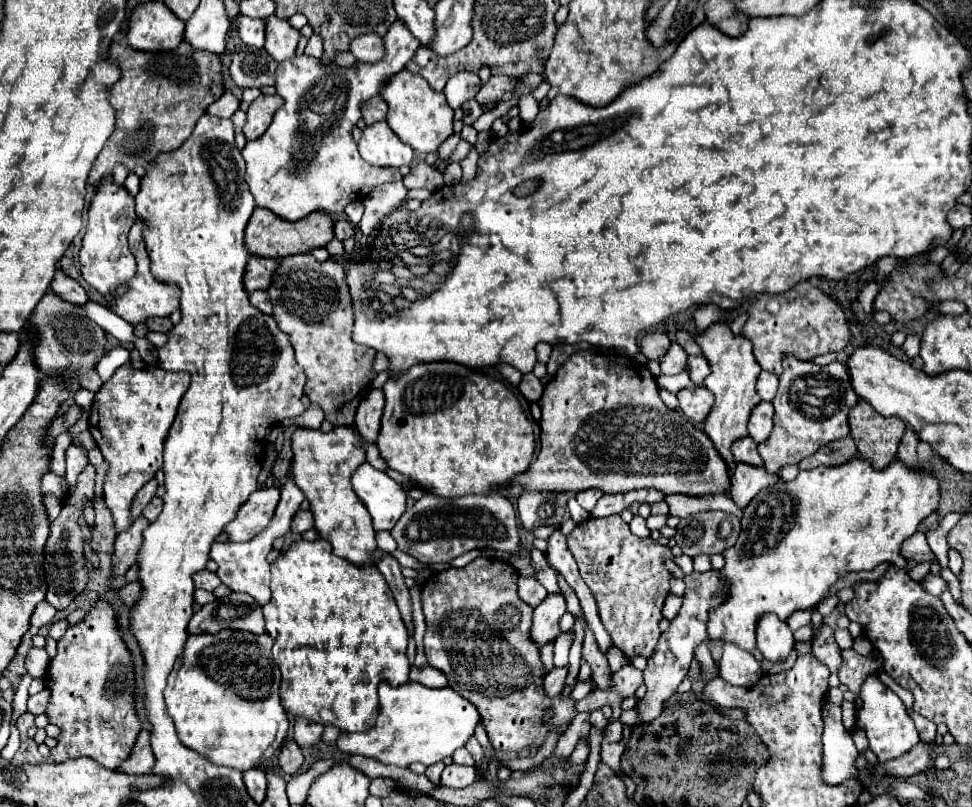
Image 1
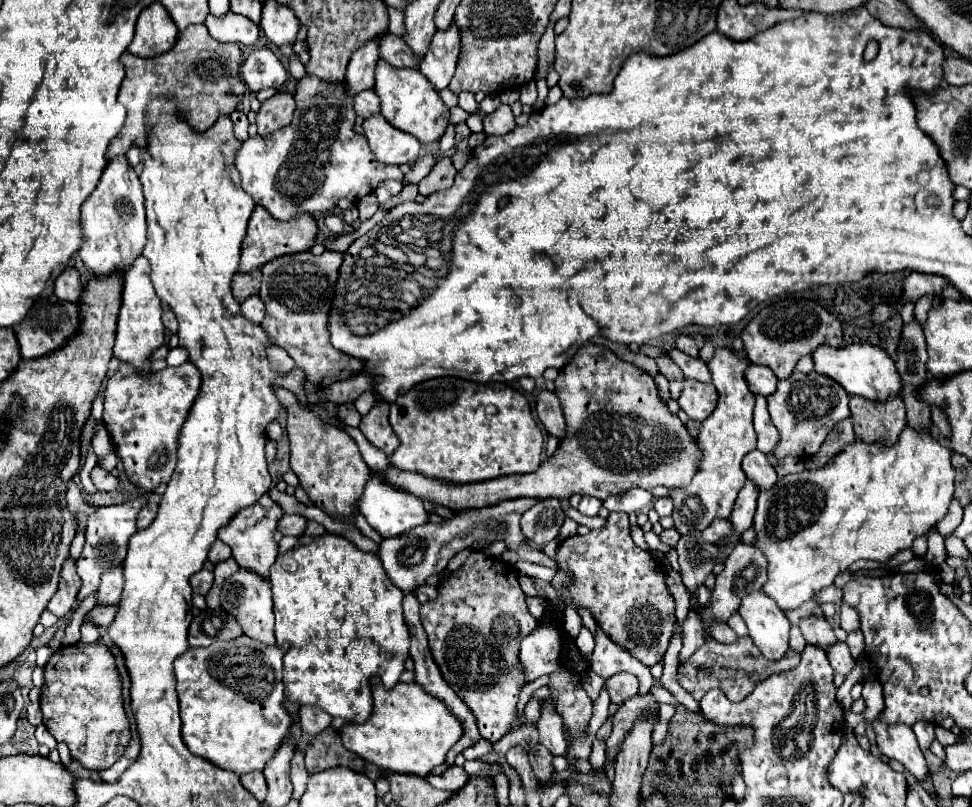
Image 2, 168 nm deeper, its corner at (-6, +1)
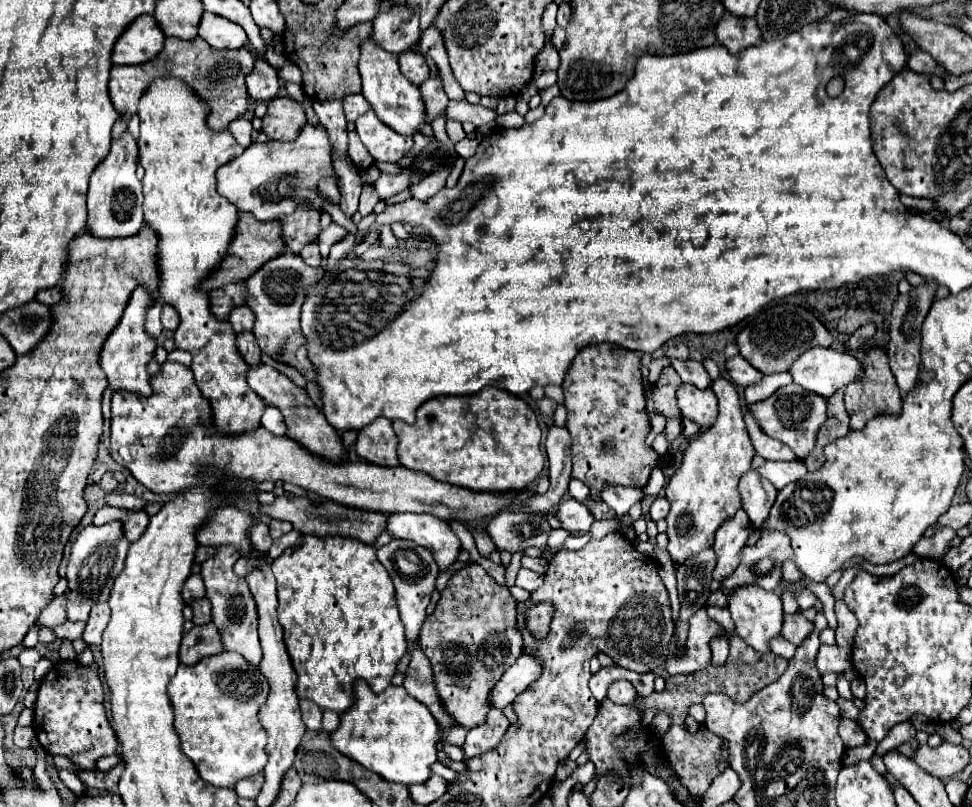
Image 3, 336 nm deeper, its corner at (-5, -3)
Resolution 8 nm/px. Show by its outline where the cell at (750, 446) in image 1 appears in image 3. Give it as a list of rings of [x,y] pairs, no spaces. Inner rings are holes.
[[[750,470],[740,478],[738,492],[742,510],[748,514],[752,528],[760,530],[770,514],[778,490],[774,488],[772,482],[764,480],[756,470]]]

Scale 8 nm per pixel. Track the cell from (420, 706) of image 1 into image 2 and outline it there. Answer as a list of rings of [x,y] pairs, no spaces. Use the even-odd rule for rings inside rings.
[[[377,678],[377,682],[371,680],[371,688],[375,698],[373,716],[363,724],[345,724],[341,728],[345,748],[383,770],[417,776],[427,776],[435,766],[443,764],[447,752],[465,734],[463,720],[443,700],[425,692],[419,682],[399,682],[395,688],[385,690]]]

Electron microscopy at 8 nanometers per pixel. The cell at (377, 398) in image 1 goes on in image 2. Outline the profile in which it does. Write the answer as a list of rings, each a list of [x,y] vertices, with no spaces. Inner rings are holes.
[[[379,400],[369,414],[363,416],[359,430],[365,434],[365,438],[377,446],[379,450],[383,450],[387,456],[393,454],[393,450],[397,448],[399,440],[389,424],[389,404],[385,400]]]

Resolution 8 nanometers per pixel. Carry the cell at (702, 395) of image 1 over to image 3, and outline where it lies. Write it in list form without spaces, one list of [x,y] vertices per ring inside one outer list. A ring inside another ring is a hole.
[[[682,384],[682,388],[676,392],[676,398],[684,418],[696,422],[702,430],[714,424],[718,416],[718,400],[710,388],[700,390],[692,384]]]

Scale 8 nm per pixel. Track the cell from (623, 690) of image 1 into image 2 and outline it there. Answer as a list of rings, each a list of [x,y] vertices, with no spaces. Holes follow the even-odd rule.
[[[629,672],[615,674],[615,676],[611,676],[607,680],[610,700],[611,702],[615,702],[615,704],[621,704],[629,696],[635,696],[637,688],[639,688],[639,680],[637,680],[637,676],[633,676]]]

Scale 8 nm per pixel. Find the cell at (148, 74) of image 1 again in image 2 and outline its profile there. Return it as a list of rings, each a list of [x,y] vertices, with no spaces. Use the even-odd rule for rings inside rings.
[[[205,24],[189,26],[185,32],[181,32],[181,42],[177,42],[169,52],[161,56],[141,58],[133,56],[131,52],[123,52],[121,64],[127,72],[117,100],[127,108],[127,120],[107,148],[107,160],[129,152],[133,146],[139,148],[139,152],[145,152],[147,106],[157,98],[173,100],[177,106],[177,116],[183,118],[195,132],[205,132],[221,114],[231,114],[245,92],[245,84],[239,76],[241,60],[241,48],[237,44],[223,44],[213,40]]]

